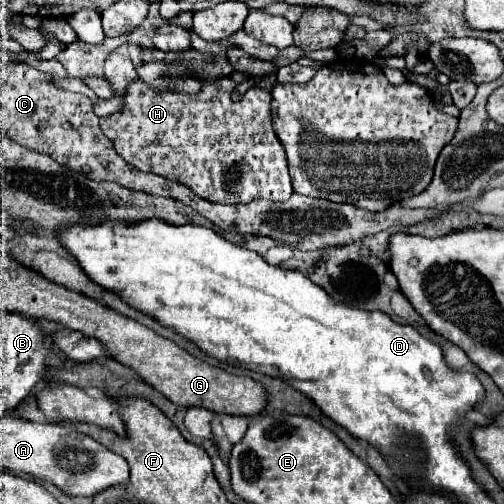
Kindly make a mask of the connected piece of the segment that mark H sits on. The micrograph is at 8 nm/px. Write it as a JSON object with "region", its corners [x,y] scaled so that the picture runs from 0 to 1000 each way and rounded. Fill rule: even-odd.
{"region":[[[438,153],[423,165],[407,165],[395,185],[371,188],[347,177],[308,177],[280,157],[260,161],[244,188],[244,216],[204,232],[200,260],[224,280],[232,304],[276,339],[308,343],[327,355],[351,359],[387,379],[399,395],[419,403],[490,403],[494,395],[542,395],[569,399],[581,383],[569,343],[569,315],[562,288],[546,272],[538,252],[538,185],[502,169],[490,177],[474,204],[458,200],[466,165],[454,153]]]}

